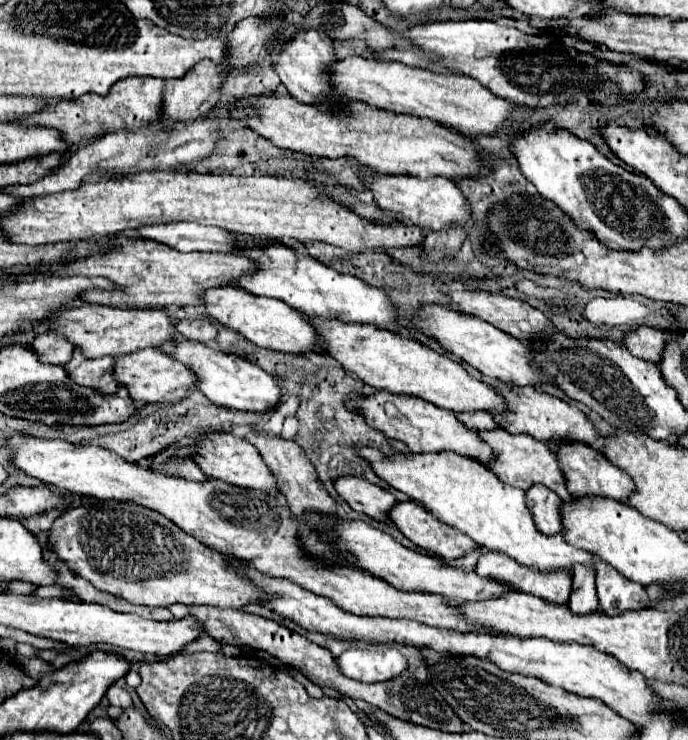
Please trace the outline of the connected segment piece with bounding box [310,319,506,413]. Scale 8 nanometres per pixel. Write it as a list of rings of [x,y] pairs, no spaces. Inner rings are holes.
[[[310,319],[318,327],[318,335],[326,339],[326,355],[340,363],[348,373],[354,373],[366,385],[384,389],[396,395],[414,395],[434,403],[440,409],[460,411],[492,411],[504,409],[504,399],[482,381],[466,373],[466,369],[422,345],[420,341],[382,331],[380,327],[366,327],[362,323],[342,323],[340,319]]]

